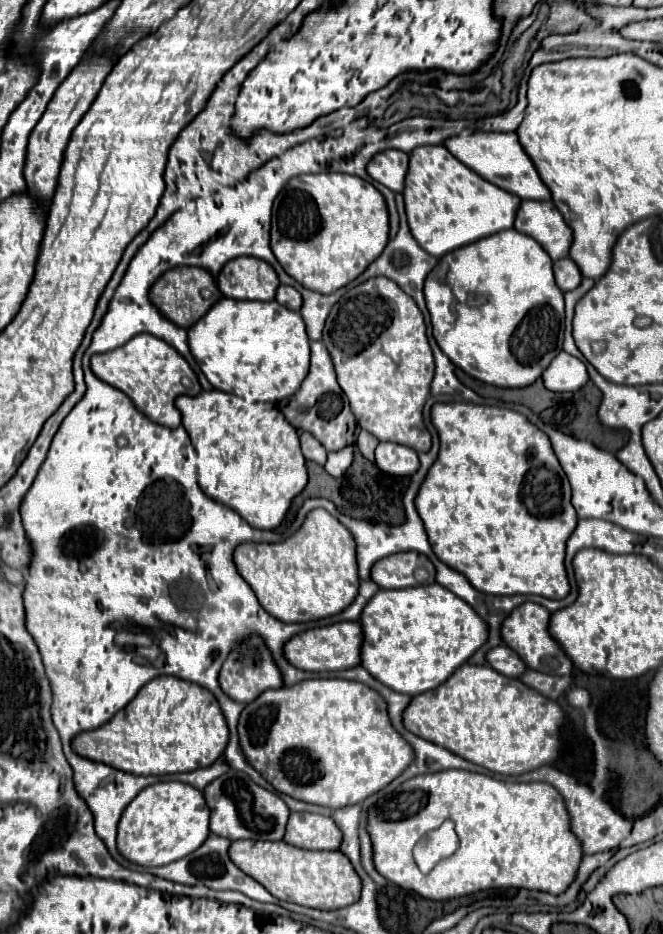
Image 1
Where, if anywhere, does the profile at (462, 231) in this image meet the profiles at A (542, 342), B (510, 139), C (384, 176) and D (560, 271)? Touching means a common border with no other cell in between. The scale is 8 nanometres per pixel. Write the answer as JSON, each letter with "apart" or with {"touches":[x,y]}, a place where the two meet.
{"A":{"touches":[474,241]},"B":{"touches":[480,175]},"C":{"touches":[406,172]},"D":"apart"}

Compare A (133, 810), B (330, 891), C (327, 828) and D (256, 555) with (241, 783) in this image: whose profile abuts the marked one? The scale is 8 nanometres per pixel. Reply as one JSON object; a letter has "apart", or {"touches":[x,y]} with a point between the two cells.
{"A":{"touches":[209,810]},"B":{"touches":[256,839]},"C":{"touches":[285,826]},"D":"apart"}

